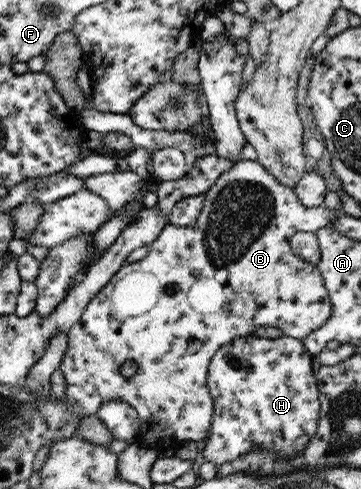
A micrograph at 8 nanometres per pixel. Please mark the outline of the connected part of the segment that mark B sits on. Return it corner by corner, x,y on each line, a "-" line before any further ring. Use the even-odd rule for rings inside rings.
238,160
233,163
229,170
225,170
223,174
220,174
215,179
215,183
202,196
203,206
201,212
199,212
197,220
190,227
163,227
151,245
147,246
148,251
144,258
133,263
121,265
120,270
117,270
109,278
105,286
102,286
101,290
98,290
97,294
94,294
93,298
89,299
83,312
79,315
77,324
73,324
67,329
67,347
65,347
65,353
63,353
61,361
59,361
59,370
63,372
63,378
66,380
63,405
67,410
73,408
77,416
84,417
95,414
97,408
103,402
109,402
109,400
125,402
137,412
138,429
130,440
142,448
152,449
157,452
176,448
183,441
205,441
205,438
209,436
211,416
213,416
213,401
206,387
207,367
214,352
220,346
234,338
252,336
253,330
257,326
272,326
281,330
285,336
301,340
312,330
321,326
321,323
324,323
325,319
327,319
327,315
331,313
330,300
316,265
312,265
293,255
288,240
291,238
291,234
295,234
295,232
313,233
319,228
331,226
331,221
337,215
345,215
344,212
339,213
339,211
329,210
323,204
313,208
303,206
293,189
279,184
263,166
253,160
-
125,360
133,360
137,365
137,370
129,378
124,378
119,373
119,366

